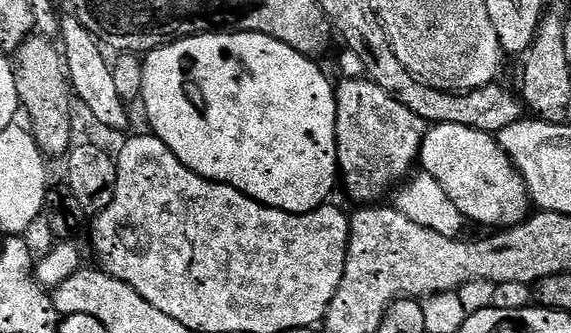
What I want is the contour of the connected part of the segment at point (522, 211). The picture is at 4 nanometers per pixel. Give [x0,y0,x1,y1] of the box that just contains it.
[420,123,531,229]

